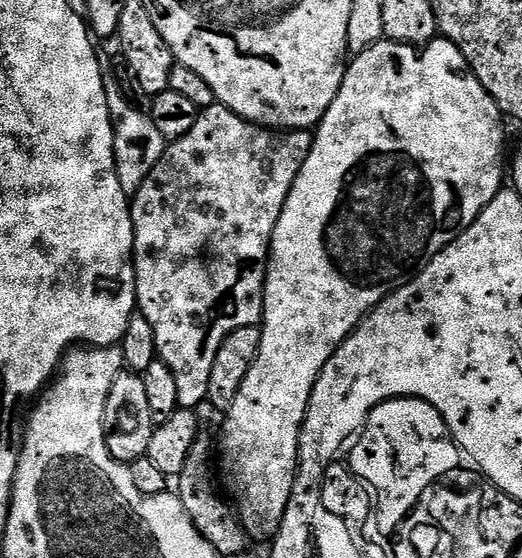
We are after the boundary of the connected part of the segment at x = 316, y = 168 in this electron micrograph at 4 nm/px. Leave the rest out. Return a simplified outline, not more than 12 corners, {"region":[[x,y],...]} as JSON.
{"region":[[458,46],[347,65],[218,468],[280,529],[326,362],[501,192]]}

